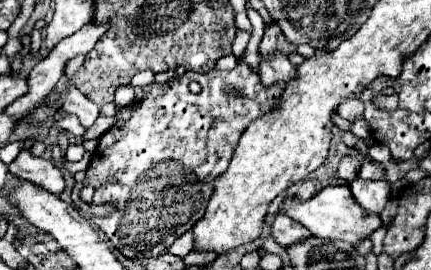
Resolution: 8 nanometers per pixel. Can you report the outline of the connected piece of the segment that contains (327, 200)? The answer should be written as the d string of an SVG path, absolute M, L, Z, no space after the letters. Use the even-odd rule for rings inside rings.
M327 186L307 202L301 202L297 198L285 198L283 200L283 212L289 218L303 224L305 228L309 228L319 238L345 240L353 246L357 246L361 240L369 238L377 228L383 226L379 214L365 214L365 210L361 210L357 206L357 202L355 202L353 194L349 194L347 186Z

